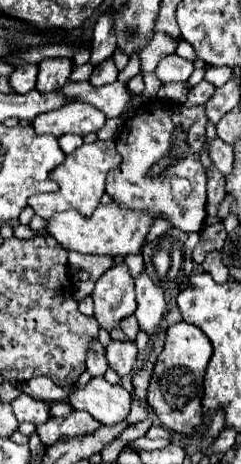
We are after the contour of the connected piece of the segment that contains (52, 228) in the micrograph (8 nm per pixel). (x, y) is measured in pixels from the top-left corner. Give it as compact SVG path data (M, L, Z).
M108 203L108 205L100 205L90 219L82 217L78 211L62 211L62 213L54 215L52 219L46 219L44 229L66 251L78 251L78 253L90 253L90 255L110 255L110 257L122 255L124 257L124 255L142 251L146 233L152 223L154 223L154 217L150 213L132 211L132 209Z

